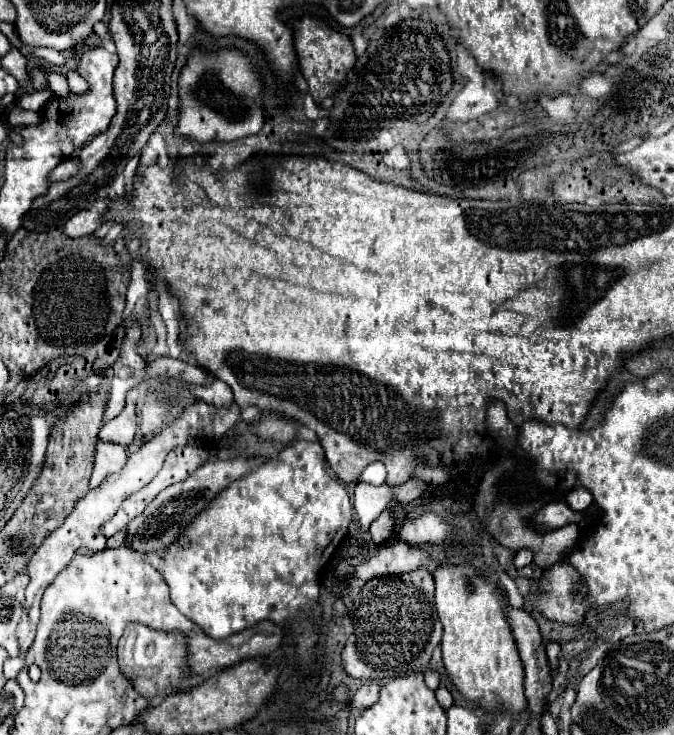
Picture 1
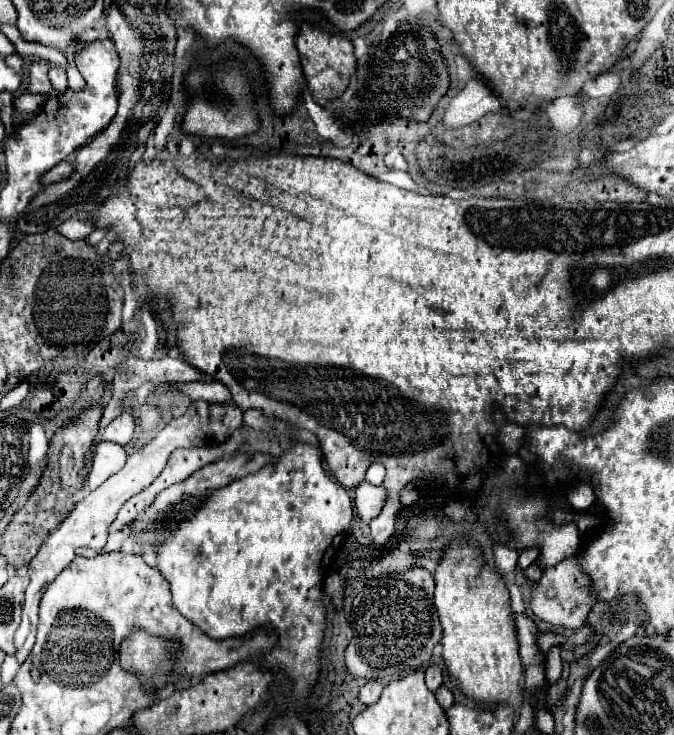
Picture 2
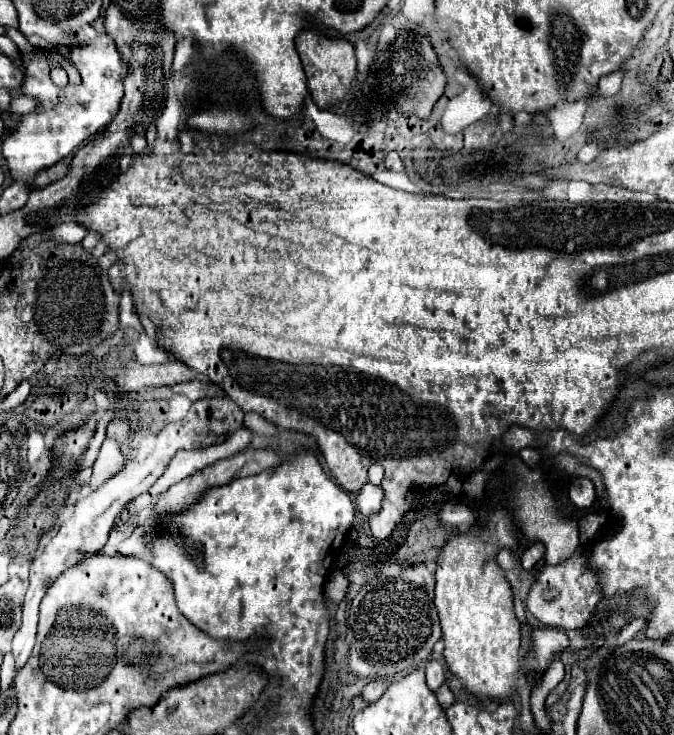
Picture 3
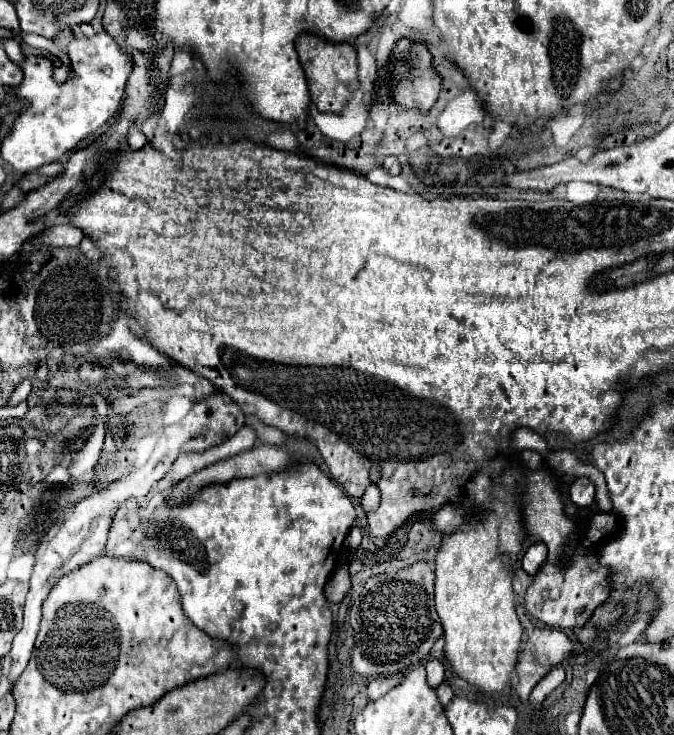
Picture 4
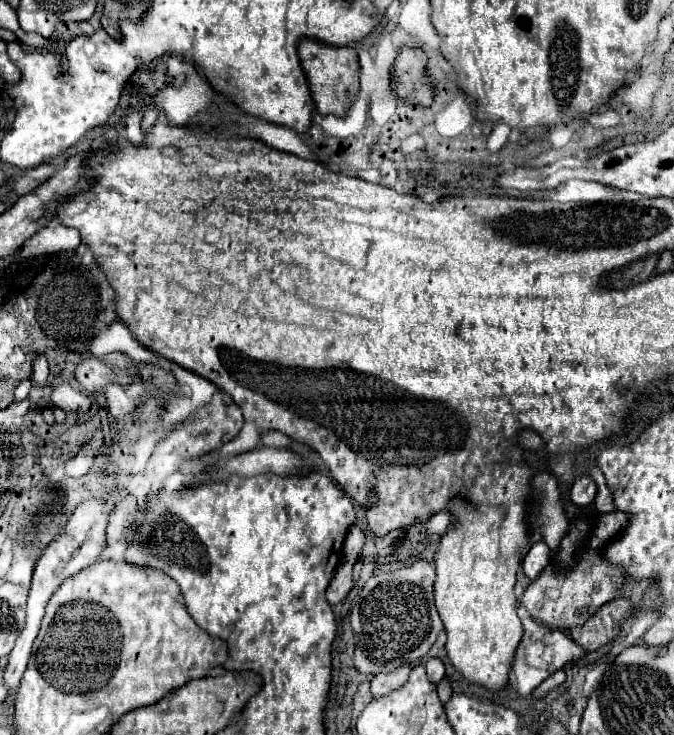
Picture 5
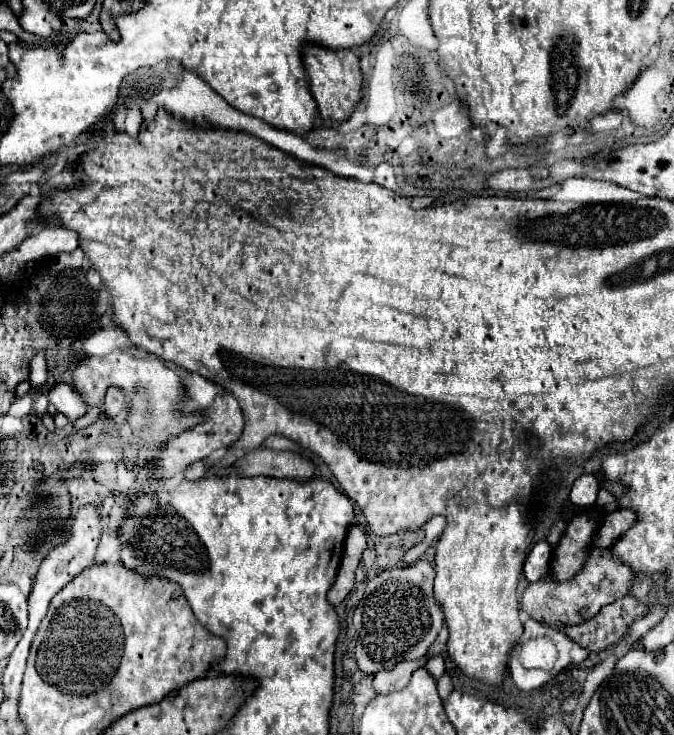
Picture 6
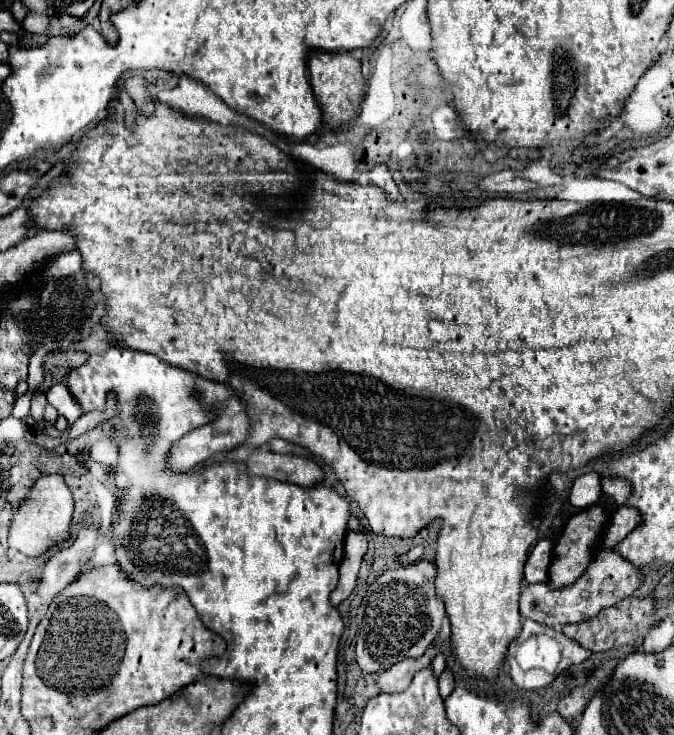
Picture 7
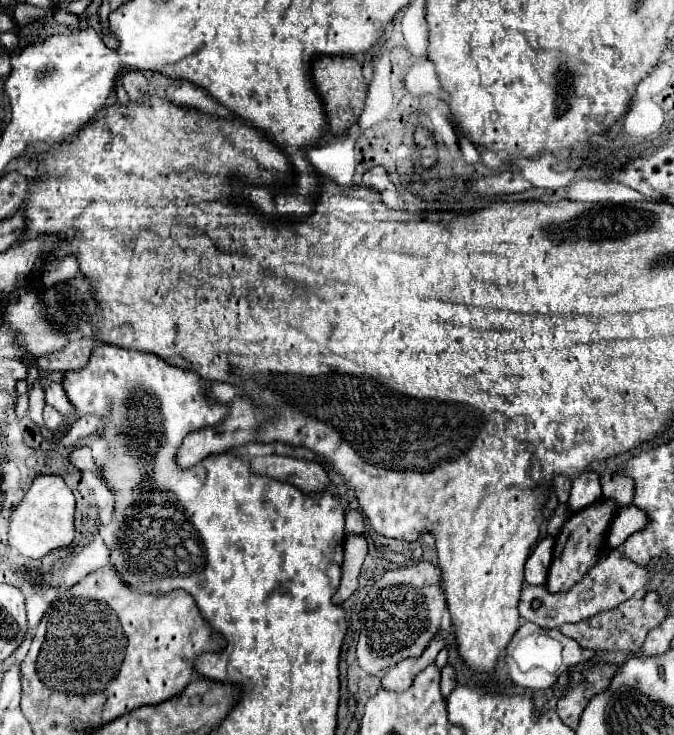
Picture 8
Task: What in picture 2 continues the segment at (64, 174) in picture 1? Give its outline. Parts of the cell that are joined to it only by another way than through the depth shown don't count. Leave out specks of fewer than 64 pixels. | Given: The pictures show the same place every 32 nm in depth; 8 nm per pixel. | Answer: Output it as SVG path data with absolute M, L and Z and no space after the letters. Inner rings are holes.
M62 162L62 164L56 164L48 174L46 174L46 186L52 184L52 182L60 182L60 180L66 180L70 176L70 172L74 172L74 164L72 162Z

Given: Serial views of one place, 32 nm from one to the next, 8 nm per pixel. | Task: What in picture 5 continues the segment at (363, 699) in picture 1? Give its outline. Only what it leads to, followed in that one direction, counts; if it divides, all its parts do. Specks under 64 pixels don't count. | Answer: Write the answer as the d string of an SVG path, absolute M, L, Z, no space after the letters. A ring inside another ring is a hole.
M412 666L410 668L398 668L398 672L390 672L390 674L378 674L372 678L370 682L370 692L372 692L372 698L380 698L380 696L386 696L388 692L392 692L394 688L400 688L406 680L408 680L408 674L410 674Z

